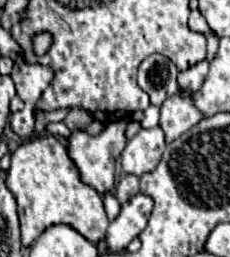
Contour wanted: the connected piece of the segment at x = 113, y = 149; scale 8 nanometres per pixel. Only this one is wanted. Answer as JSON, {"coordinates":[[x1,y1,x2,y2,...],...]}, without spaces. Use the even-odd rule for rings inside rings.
{"coordinates":[[116,121,116,123,110,123,98,135,90,135,86,129,78,127,78,129,72,129,72,133,68,137,68,155,74,161,74,165,78,167,82,183,86,183,88,187,96,189,100,195,106,195,106,193,114,195,114,189,116,189,116,179,114,179,114,167,116,165,114,163,120,157,124,145,126,145,124,129,126,129,126,123,124,121]]}

